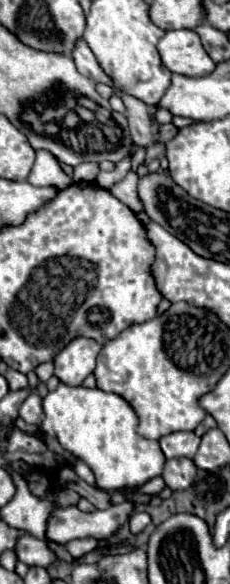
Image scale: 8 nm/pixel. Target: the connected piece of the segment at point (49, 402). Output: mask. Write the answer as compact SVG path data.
M59 383L57 389L49 391L43 399L43 413L45 419L41 427L91 467L97 489L117 491L127 485L137 487L147 479L161 475L165 455L159 449L159 443L137 433L139 417L117 393L107 393L97 387L89 389L83 385L73 387Z

